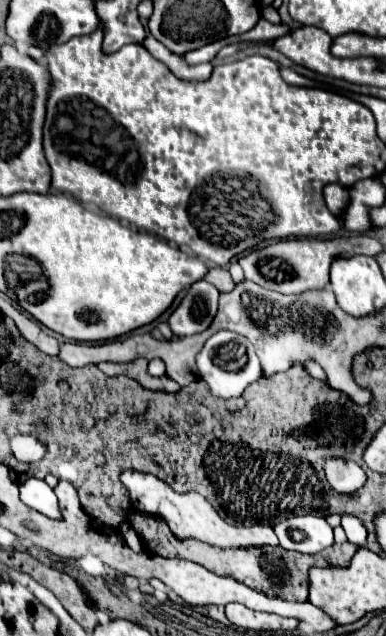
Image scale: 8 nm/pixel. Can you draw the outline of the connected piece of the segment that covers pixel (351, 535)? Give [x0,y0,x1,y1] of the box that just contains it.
[341,515,367,543]

